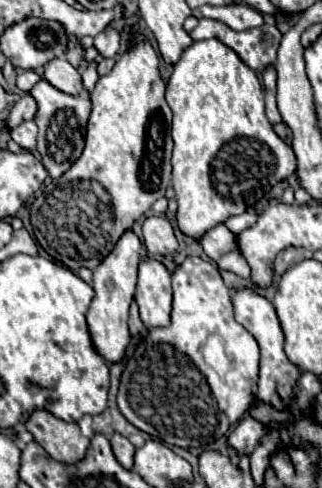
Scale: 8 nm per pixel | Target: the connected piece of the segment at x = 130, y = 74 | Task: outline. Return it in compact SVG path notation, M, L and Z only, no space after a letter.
M139 35L137 45L125 51L111 73L99 77L91 93L93 111L87 125L81 157L55 181L47 181L31 205L31 225L39 245L59 263L77 273L81 267L95 269L115 247L119 237L133 229L135 221L165 195L171 181L171 109L165 101L165 81L159 73L159 59L151 43Z

